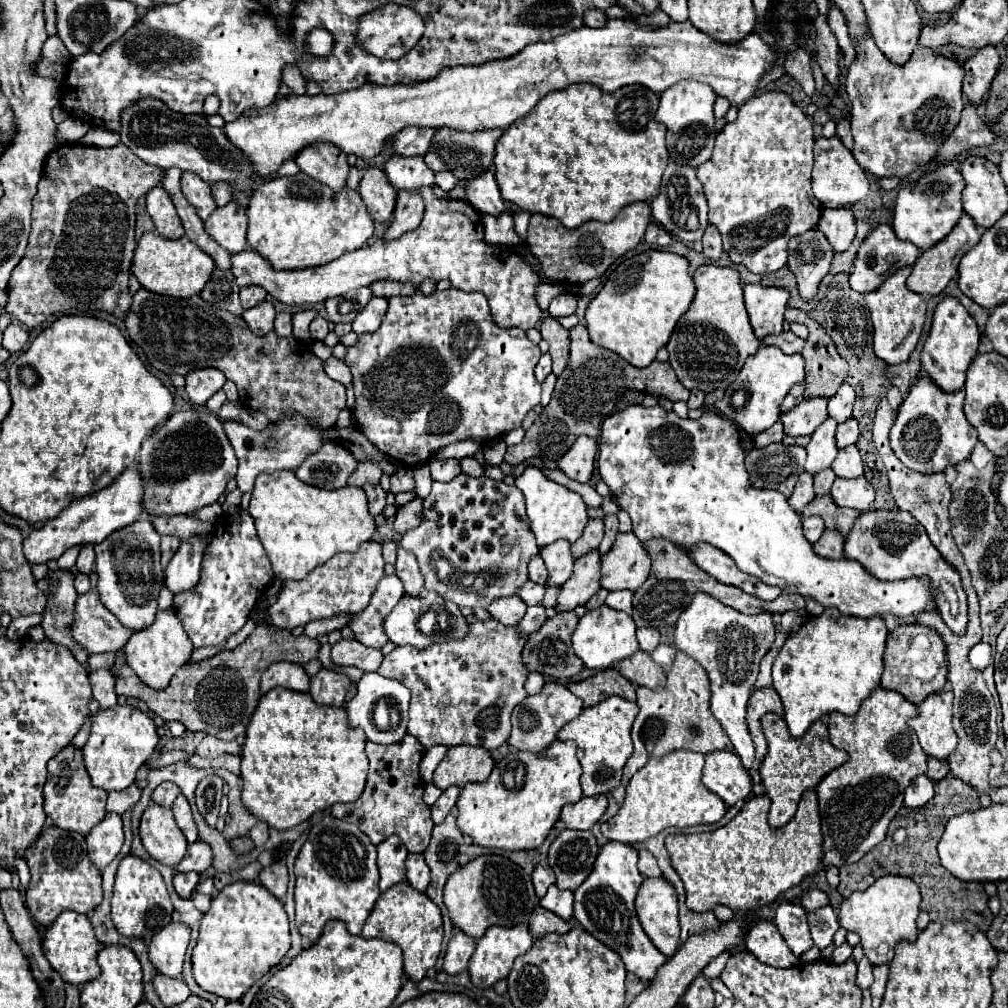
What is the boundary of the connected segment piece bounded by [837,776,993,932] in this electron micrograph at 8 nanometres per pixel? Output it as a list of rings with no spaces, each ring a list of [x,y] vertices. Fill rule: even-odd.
[[[951,776],[939,780],[935,784],[935,796],[925,806],[917,810],[909,810],[907,806],[903,806],[893,818],[893,822],[889,824],[887,838],[877,848],[869,850],[859,862],[845,864],[839,868],[841,882],[837,886],[837,892],[843,898],[849,898],[853,892],[869,888],[881,876],[887,876],[887,874],[907,876],[919,886],[923,896],[921,910],[925,910],[931,916],[931,920],[965,920],[965,922],[973,922],[981,932],[985,932],[993,922],[993,912],[987,906],[989,896],[983,890],[983,882],[975,882],[975,880],[963,882],[955,878],[949,870],[941,866],[937,856],[937,842],[943,834],[947,820],[955,814],[961,814],[967,810],[973,812],[979,808],[981,808],[979,794],[973,790],[973,786]],[[897,828],[903,828],[907,832],[907,838],[903,844],[893,842],[893,832]]]

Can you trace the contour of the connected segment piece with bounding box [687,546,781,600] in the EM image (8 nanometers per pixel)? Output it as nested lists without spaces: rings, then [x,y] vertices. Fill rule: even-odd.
[[[695,546],[695,548],[687,550],[687,554],[693,558],[693,562],[697,566],[701,566],[707,574],[711,574],[713,578],[717,578],[723,584],[737,586],[743,592],[759,596],[763,600],[775,600],[781,594],[781,590],[767,586],[759,578],[753,578],[751,574],[737,570],[737,566],[733,566],[733,558],[725,558],[725,554],[721,554],[721,550],[713,548],[713,546]]]

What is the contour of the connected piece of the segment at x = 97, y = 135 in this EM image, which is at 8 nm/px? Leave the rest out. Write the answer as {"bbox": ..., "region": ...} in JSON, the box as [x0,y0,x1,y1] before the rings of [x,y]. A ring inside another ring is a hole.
{"bbox":[81,126,121,148],"region":[[[91,126],[87,136],[81,138],[81,144],[85,144],[85,146],[97,146],[97,148],[111,148],[111,146],[117,146],[119,142],[121,142],[119,134],[101,130],[97,126]]]}

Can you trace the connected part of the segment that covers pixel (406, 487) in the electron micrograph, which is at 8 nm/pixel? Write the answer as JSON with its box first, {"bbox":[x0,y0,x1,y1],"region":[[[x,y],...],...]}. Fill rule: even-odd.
{"bbox":[391,468,415,494],"region":[[[399,468],[393,476],[391,476],[391,492],[397,494],[397,492],[411,492],[415,488],[415,482],[413,482],[413,472],[407,470],[407,468]]]}

